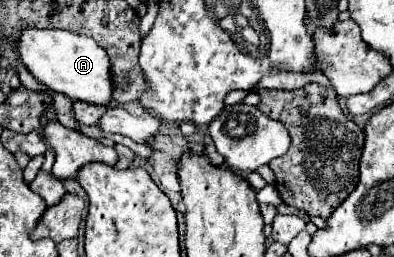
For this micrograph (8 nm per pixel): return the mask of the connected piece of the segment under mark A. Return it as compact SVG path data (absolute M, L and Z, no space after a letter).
M25 29L19 39L19 59L31 75L49 89L67 95L69 99L97 103L109 107L113 99L113 75L109 55L87 35L75 35L61 29Z

